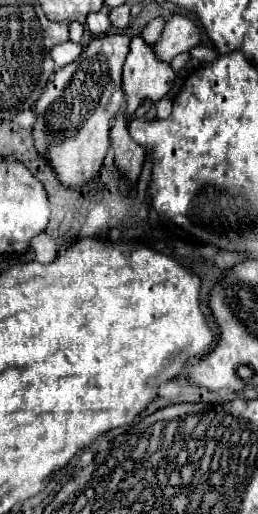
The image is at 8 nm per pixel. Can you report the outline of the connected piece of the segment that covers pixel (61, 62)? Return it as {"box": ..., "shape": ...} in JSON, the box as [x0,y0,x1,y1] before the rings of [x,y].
{"box":[52,42,82,66],"shape":[[[66,42],[66,44],[52,48],[52,58],[54,58],[56,66],[66,66],[66,64],[74,62],[80,54],[82,54],[82,46],[74,44],[74,42]]]}

